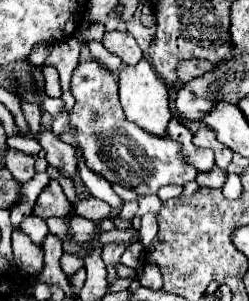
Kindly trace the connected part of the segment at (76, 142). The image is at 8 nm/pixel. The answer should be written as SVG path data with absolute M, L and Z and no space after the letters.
M80 60L72 74L72 94L76 108L70 110L68 120L76 128L74 134L60 134L62 142L82 152L86 166L106 178L110 184L120 184L136 194L156 194L166 184L180 184L196 178L196 170L180 156L178 142L146 134L140 126L126 120L118 100L116 76L96 60Z

